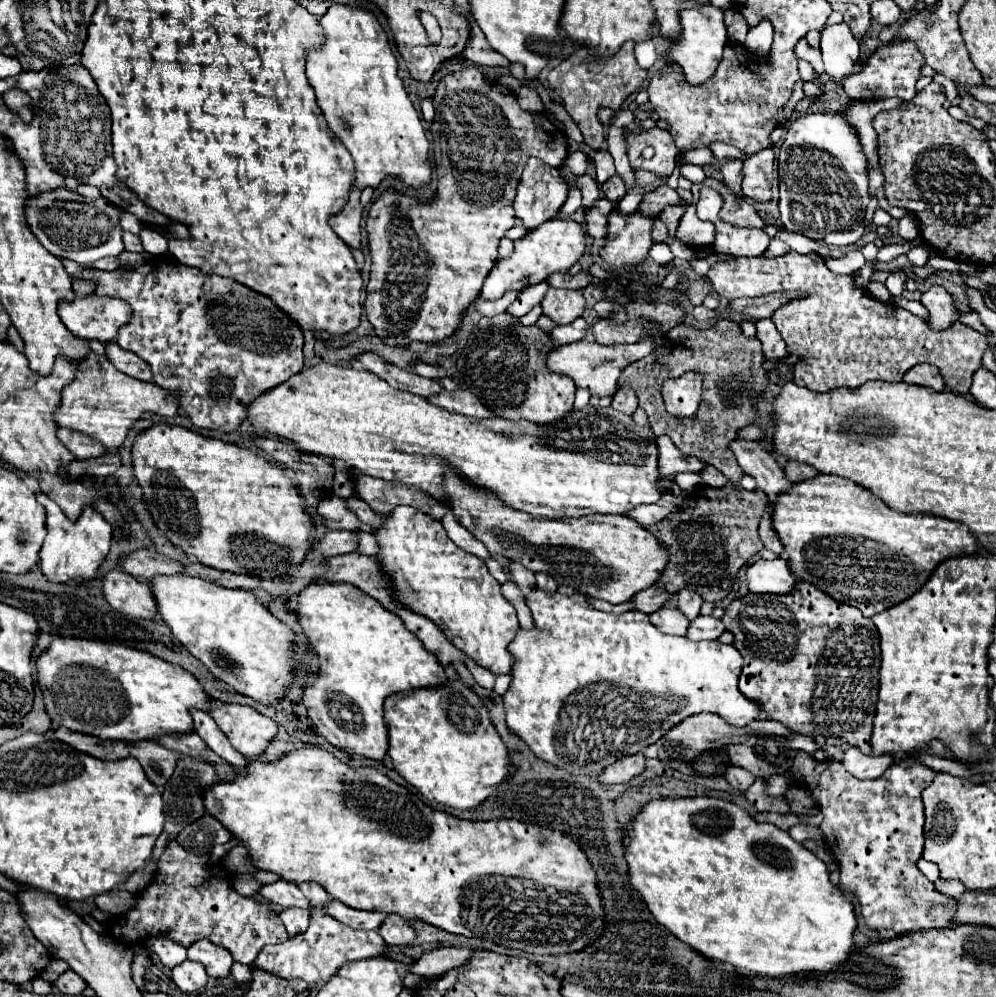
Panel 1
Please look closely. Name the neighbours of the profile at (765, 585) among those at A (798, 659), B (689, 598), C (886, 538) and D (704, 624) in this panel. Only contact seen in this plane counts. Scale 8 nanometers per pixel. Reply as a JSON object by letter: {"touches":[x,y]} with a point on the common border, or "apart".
{"A":{"touches":[775,593]},"B":"apart","C":{"touches":[789,568]},"D":"apart"}

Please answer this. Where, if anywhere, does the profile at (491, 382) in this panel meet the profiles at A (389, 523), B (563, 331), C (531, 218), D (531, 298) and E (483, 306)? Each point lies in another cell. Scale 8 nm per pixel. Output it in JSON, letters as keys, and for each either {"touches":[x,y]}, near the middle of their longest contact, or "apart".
{"A":"apart","B":{"touches":[550,339]},"C":"apart","D":{"touches":[513,314]},"E":{"touches":[494,315]}}

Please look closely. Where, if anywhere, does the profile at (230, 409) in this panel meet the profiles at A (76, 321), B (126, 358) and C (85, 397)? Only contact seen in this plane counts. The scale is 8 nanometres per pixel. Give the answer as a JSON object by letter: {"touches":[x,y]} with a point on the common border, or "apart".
{"A":{"touches":[123,300]},"B":{"touches":[137,356]},"C":{"touches":[169,394]}}

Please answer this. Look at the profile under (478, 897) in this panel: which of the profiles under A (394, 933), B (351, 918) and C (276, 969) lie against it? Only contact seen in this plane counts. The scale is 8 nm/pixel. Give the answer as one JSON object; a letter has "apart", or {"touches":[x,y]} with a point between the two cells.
{"A":{"touches":[399,915]},"B":{"touches":[357,908]},"C":{"touches":[316,883]}}

